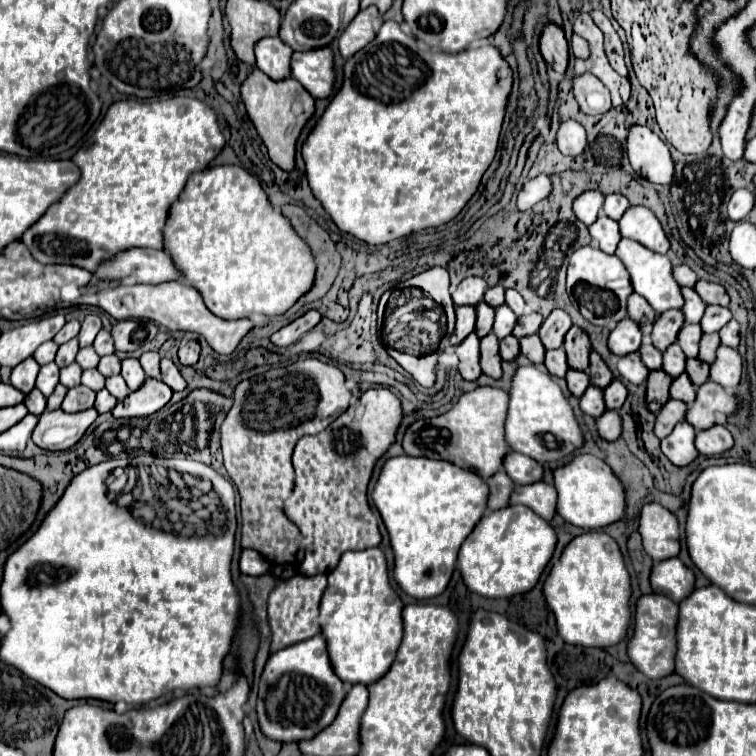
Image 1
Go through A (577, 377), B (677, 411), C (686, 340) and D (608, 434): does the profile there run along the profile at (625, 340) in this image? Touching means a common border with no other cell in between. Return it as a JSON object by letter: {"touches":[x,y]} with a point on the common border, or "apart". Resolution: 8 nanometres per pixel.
{"A":"apart","B":"apart","C":"apart","D":"apart"}

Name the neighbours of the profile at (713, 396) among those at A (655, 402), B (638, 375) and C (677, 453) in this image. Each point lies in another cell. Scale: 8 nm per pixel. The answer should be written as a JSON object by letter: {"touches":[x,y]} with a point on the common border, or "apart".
{"A":"apart","B":"apart","C":{"touches":[690,424]}}

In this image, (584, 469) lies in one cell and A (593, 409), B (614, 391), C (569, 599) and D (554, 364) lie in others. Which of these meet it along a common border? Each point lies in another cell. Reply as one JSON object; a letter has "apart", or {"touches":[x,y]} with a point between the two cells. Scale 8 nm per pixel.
{"A":"apart","B":"apart","C":{"touches":[594,529]},"D":"apart"}

